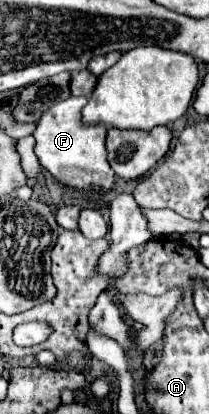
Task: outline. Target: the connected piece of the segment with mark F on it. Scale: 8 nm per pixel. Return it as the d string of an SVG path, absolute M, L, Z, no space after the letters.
M69 96L67 100L55 104L49 108L37 122L35 130L35 154L45 170L51 172L51 176L71 188L85 188L85 186L99 186L103 190L109 190L115 182L115 172L111 170L107 162L107 150L105 150L105 134L107 128L103 124L95 126L83 126L81 124L81 108L85 106L87 98L75 98Z

